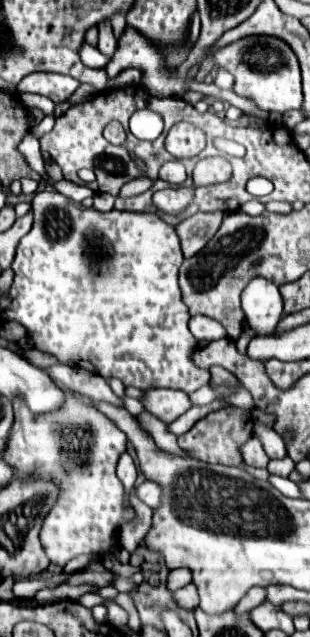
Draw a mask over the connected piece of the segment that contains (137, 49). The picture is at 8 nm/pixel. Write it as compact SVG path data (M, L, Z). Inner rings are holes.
M126 28L124 30L124 34L122 34L118 46L116 46L114 58L106 66L106 72L108 72L110 78L116 78L122 70L128 70L128 68L138 68L142 72L142 84L144 84L146 92L156 96L156 98L168 98L168 96L182 96L182 94L186 94L184 80L174 78L172 76L174 70L166 70L166 62L162 58L160 48L155 44L150 44L150 41L146 40L142 34L138 34L134 28Z

